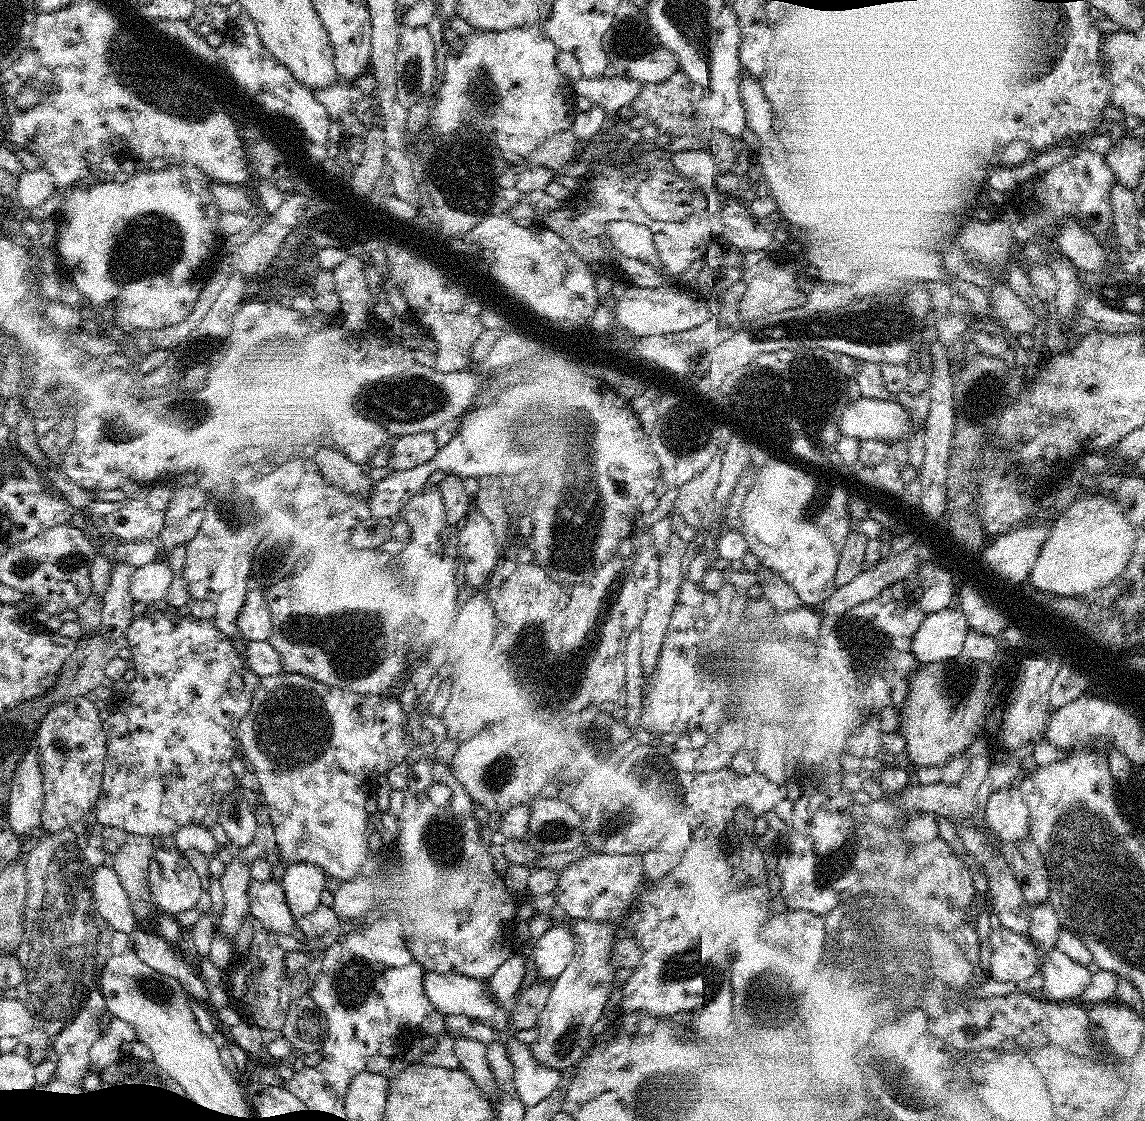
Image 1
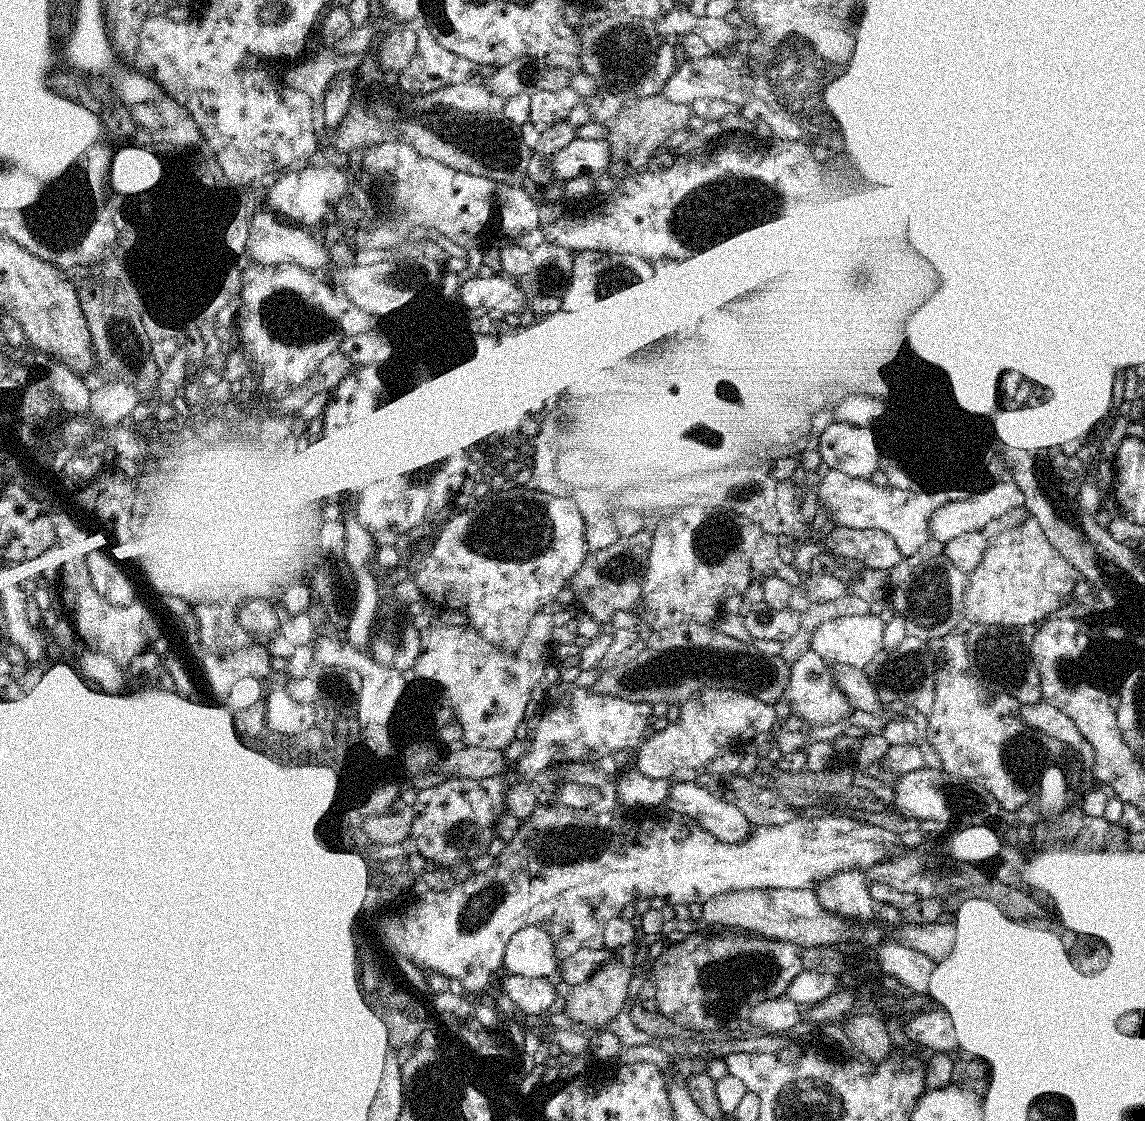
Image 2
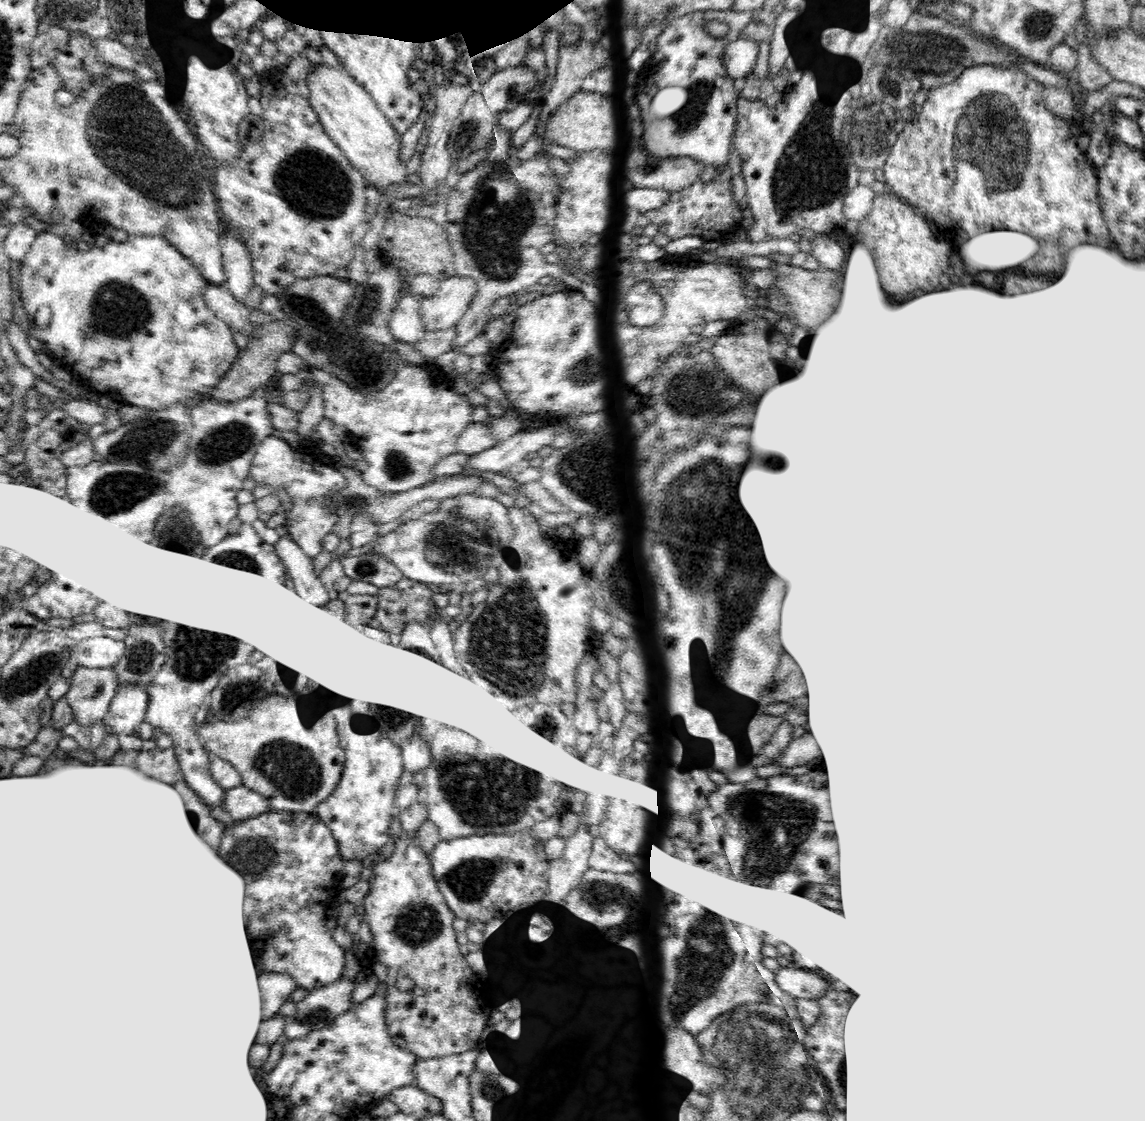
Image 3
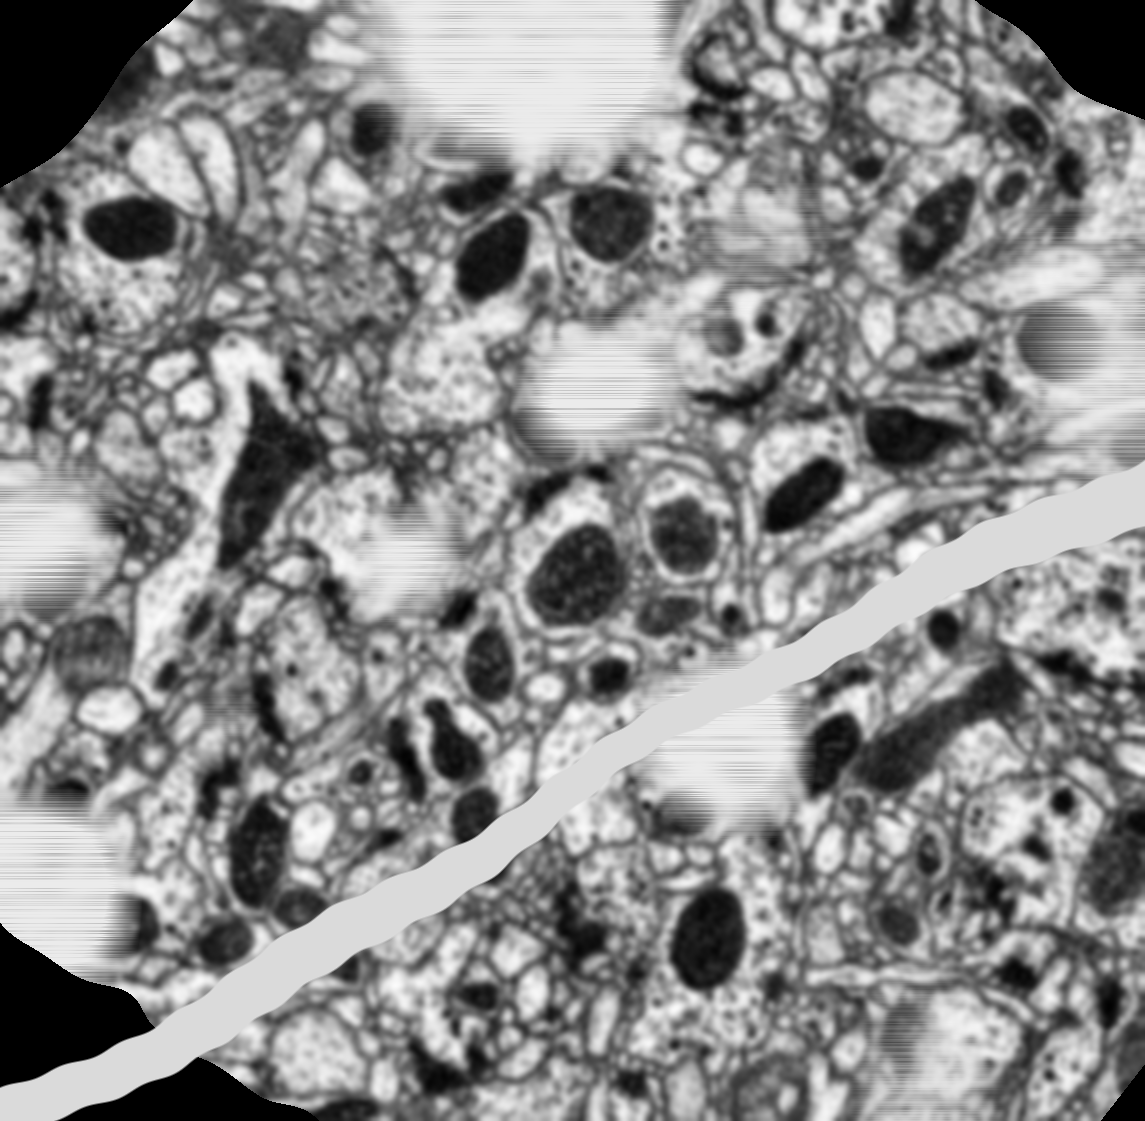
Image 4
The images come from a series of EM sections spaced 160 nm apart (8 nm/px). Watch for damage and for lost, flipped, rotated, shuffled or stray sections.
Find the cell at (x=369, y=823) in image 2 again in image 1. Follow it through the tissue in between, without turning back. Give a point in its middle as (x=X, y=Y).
(x=850, y=560)

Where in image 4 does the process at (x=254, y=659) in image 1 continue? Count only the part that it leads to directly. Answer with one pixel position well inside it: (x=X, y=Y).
(x=666, y=859)

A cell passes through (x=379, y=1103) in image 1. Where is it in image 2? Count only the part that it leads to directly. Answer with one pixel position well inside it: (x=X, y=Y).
(x=954, y=518)

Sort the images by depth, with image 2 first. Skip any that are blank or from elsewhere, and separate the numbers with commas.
2, 4, 3, 1

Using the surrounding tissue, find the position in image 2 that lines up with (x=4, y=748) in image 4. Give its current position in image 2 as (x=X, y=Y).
(x=919, y=946)

